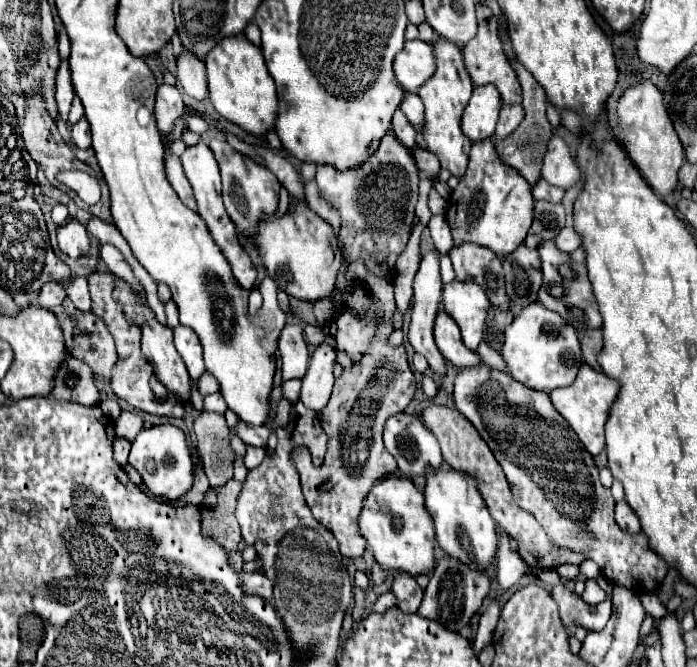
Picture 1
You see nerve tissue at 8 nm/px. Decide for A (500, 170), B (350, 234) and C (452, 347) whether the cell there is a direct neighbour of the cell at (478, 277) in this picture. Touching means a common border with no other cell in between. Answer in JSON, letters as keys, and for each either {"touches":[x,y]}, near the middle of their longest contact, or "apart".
{"A":{"touches":[481,245]},"B":"apart","C":"apart"}

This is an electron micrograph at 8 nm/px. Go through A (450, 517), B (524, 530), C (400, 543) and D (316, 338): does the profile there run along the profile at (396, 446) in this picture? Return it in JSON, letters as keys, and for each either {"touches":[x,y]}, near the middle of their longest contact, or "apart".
{"A":{"touches":[431,467]},"B":{"touches":[432,435]},"C":{"touches":[406,477]},"D":"apart"}

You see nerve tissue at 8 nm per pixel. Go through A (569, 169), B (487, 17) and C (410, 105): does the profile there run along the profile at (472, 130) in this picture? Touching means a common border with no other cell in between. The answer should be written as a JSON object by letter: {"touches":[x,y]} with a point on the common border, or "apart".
{"A":"apart","B":{"touches":[494,86]},"C":"apart"}

